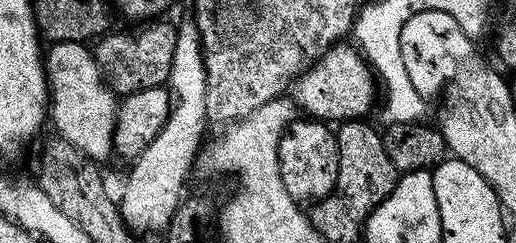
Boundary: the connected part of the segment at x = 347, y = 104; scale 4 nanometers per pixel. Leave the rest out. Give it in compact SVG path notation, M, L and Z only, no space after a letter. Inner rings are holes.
M341 41L321 55L314 66L298 76L290 88L295 106L305 116L321 121L363 120L364 115L378 99L378 80L367 59L355 46ZM304 110L304 111L303 111Z

